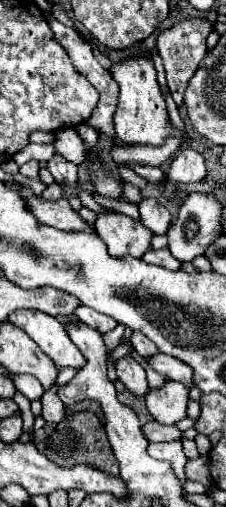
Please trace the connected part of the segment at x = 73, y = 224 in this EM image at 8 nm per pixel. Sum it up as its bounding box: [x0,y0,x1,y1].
[25,197,95,233]

